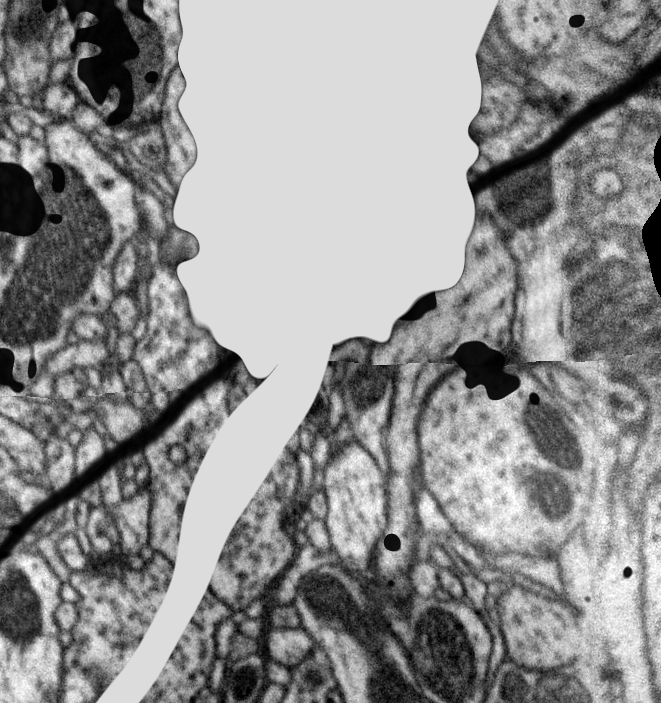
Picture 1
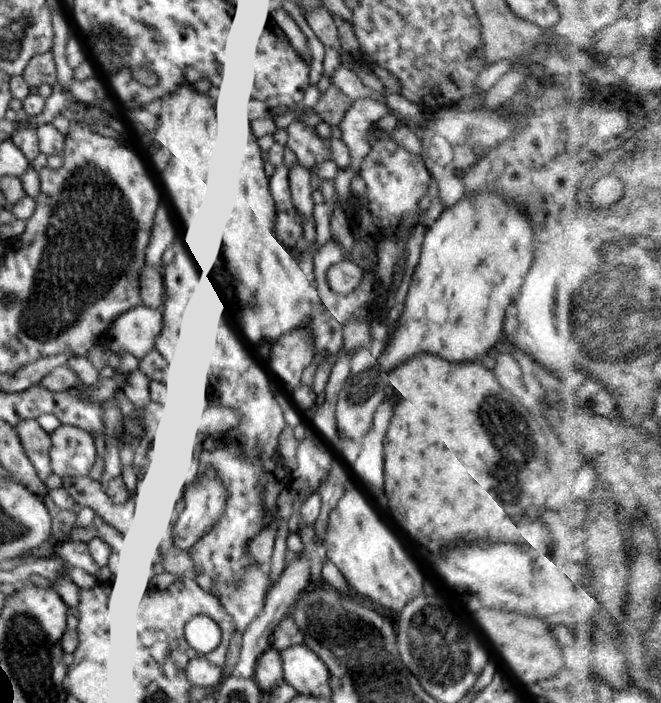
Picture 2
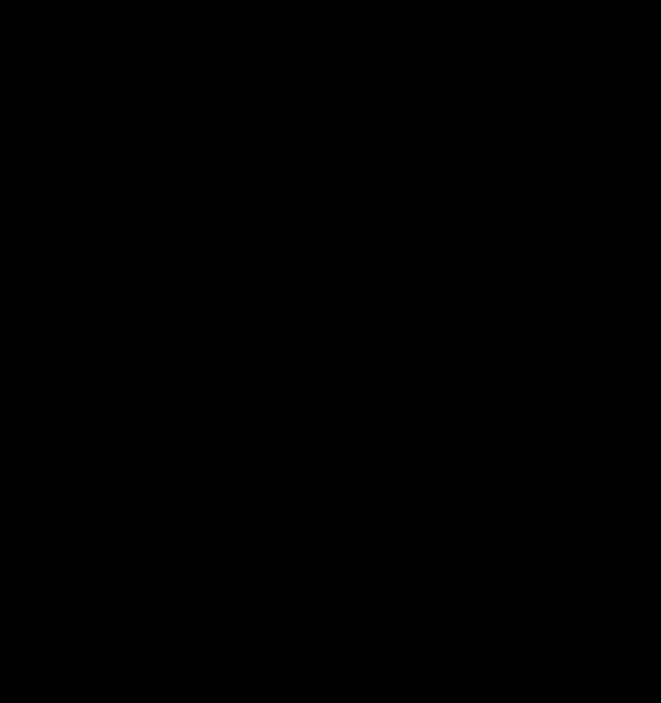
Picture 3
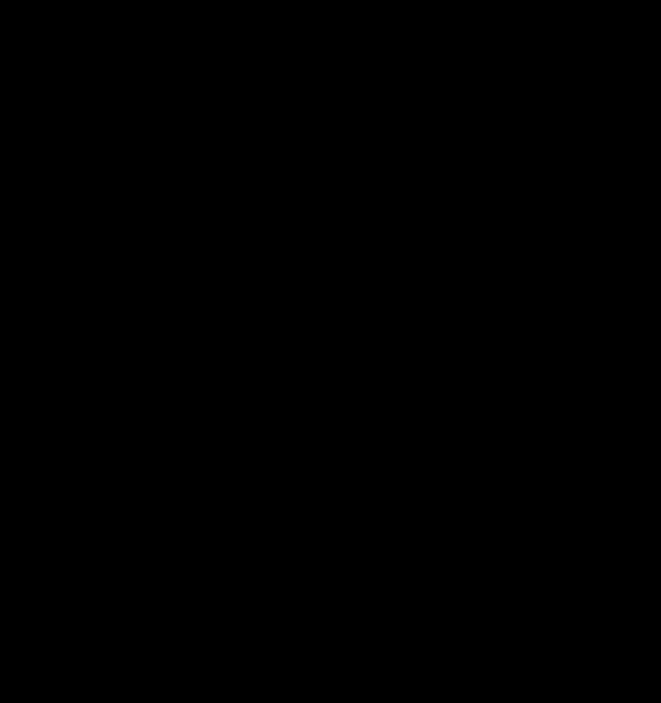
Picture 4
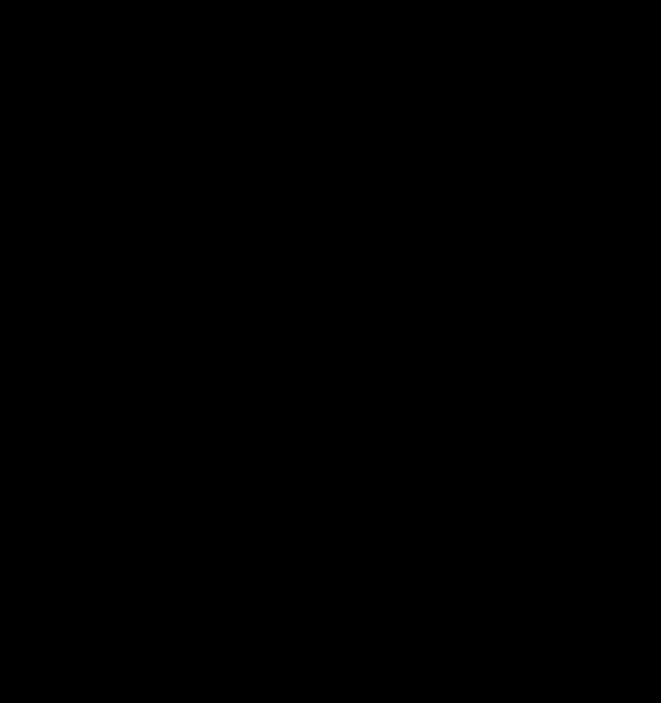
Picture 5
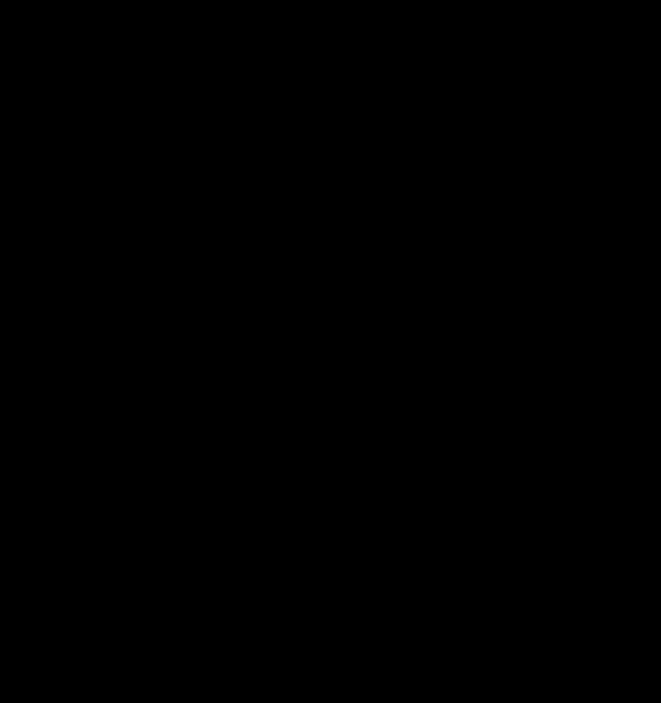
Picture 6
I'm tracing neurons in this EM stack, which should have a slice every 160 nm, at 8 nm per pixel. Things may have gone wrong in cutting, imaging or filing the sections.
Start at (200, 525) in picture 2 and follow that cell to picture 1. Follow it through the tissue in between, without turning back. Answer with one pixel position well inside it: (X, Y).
(133, 518)

